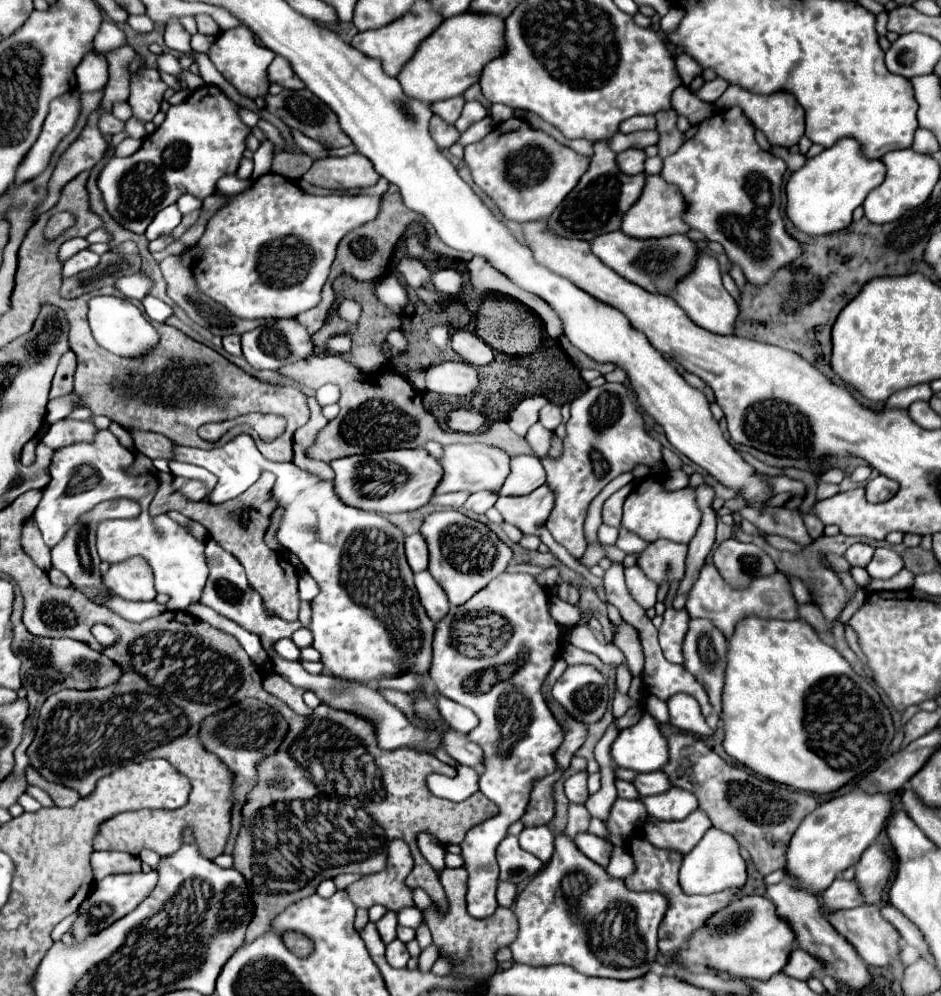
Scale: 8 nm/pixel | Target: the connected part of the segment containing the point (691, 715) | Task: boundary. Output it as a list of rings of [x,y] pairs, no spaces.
[[[675,694],[667,702],[671,724],[683,732],[693,732],[697,736],[713,736],[713,730],[707,726],[705,718],[701,716],[699,704],[689,694]]]

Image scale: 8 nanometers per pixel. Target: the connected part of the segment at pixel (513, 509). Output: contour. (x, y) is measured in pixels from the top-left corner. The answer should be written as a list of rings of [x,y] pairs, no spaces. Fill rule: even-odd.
[[[543,484],[543,486],[539,486],[535,492],[531,492],[531,494],[527,494],[527,496],[517,496],[517,498],[509,498],[509,496],[501,496],[499,500],[497,500],[497,504],[495,504],[495,508],[503,514],[503,520],[505,522],[509,522],[509,524],[513,524],[513,526],[517,526],[523,534],[533,534],[533,536],[539,536],[541,538],[541,542],[543,544],[547,544],[549,548],[551,548],[551,552],[565,564],[565,566],[569,566],[571,570],[575,570],[576,573],[580,574],[583,578],[591,583],[593,587],[603,586],[603,579],[594,576],[588,571],[588,568],[581,563],[563,546],[559,546],[555,540],[553,540],[553,536],[549,534],[549,530],[545,528],[545,522],[547,522],[547,518],[549,518],[549,512],[553,510],[553,504],[555,504],[555,496],[553,496],[553,490],[547,486],[547,484]]]

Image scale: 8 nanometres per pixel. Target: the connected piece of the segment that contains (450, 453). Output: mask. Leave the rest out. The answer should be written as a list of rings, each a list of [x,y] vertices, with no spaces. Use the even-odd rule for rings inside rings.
[[[451,444],[445,446],[445,456],[439,460],[443,464],[443,480],[437,486],[437,494],[445,492],[479,492],[479,490],[499,490],[509,474],[509,456],[499,448],[487,444]]]

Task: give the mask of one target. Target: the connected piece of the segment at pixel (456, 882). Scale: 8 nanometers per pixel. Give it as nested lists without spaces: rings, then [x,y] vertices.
[[[445,868],[441,872],[439,880],[441,880],[441,886],[445,890],[449,906],[445,912],[431,906],[423,914],[425,924],[429,926],[429,930],[433,934],[433,944],[441,948],[443,956],[451,956],[455,960],[453,972],[473,974],[475,980],[485,980],[485,976],[489,978],[497,968],[497,960],[495,960],[497,948],[507,946],[515,940],[517,918],[511,912],[511,908],[503,908],[503,906],[497,906],[497,910],[489,918],[483,918],[483,920],[471,918],[467,914],[467,908],[465,908],[465,892],[467,892],[467,870],[465,868],[457,868],[457,870]]]

